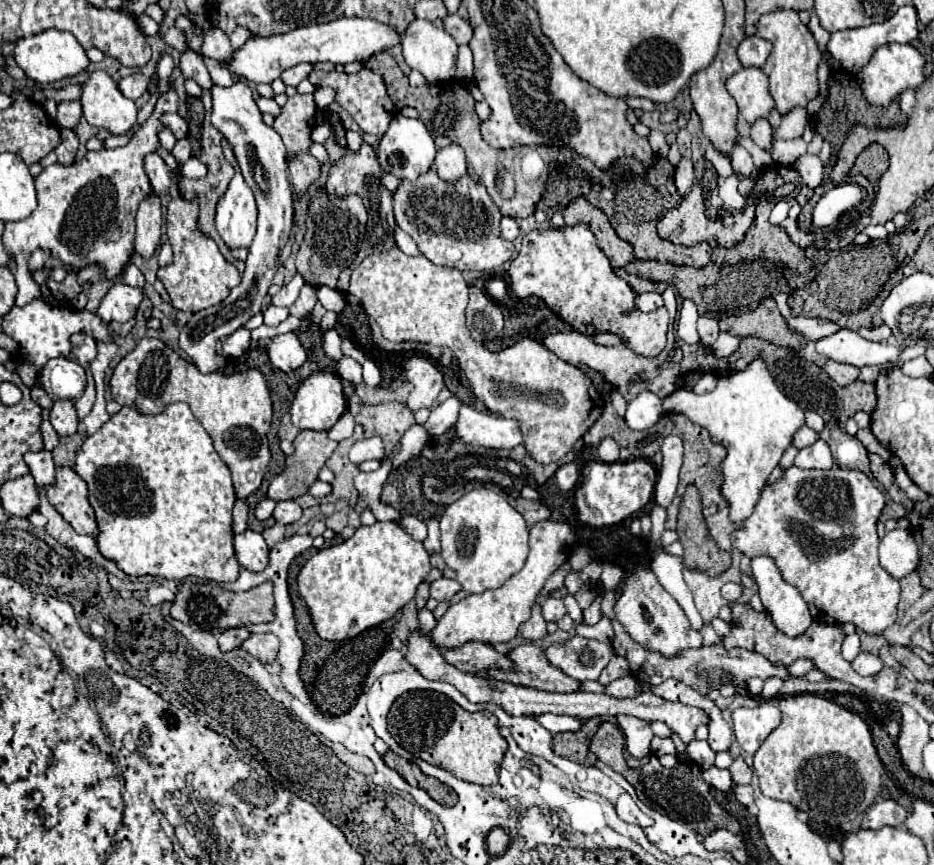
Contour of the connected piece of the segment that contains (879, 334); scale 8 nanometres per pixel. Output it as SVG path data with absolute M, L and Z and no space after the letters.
M879 326L879 328L861 328L859 334L871 342L885 342L891 336L891 330L887 326Z

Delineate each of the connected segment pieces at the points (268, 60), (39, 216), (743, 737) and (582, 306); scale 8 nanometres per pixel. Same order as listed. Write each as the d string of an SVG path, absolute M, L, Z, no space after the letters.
M339 18L327 24L295 28L287 34L277 34L271 38L249 38L239 50L233 52L231 60L223 62L221 66L227 68L233 76L251 80L255 84L271 84L281 76L283 70L301 62L333 62L341 66L349 62L365 62L375 52L387 50L399 42L401 34L397 34L391 26L385 26L371 18Z
M171 86L157 98L153 114L123 148L87 152L81 160L69 166L57 162L47 166L35 178L39 206L25 220L7 222L3 232L3 244L17 262L15 280L19 286L19 306L41 298L41 286L31 278L27 268L27 260L35 248L49 250L53 258L59 258L75 272L87 266L99 266L105 278L123 278L123 270L135 252L133 238L137 208L153 192L143 160L147 154L157 152L159 148L159 130L163 128L161 116L167 112L177 112L177 108L177 92Z
M767 700L757 708L733 710L733 728L739 746L747 754L755 754L761 742L781 724L781 712L775 702Z
M577 224L571 228L563 228L563 230L549 228L549 230L529 232L521 242L521 250L519 250L517 258L511 262L509 276L511 276L511 290L515 292L517 298L529 298L529 296L543 298L555 314L559 314L567 324L571 324L581 334L593 336L595 332L613 332L613 334L625 338L627 344L633 348L633 352L637 352L641 356L649 356L649 358L657 356L665 348L667 310L657 308L647 314L633 310L635 292L631 290L631 286L625 280L621 280L619 276L613 274L613 268L611 268L607 256L603 254L603 250L599 250L593 232L585 224Z

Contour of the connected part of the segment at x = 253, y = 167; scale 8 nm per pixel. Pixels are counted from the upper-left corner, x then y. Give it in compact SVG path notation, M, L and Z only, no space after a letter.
M235 82L231 88L213 86L213 126L229 140L229 144L235 150L237 162L241 166L243 178L249 184L249 188L255 194L257 208L259 208L259 220L257 220L257 234L249 246L249 254L245 260L245 272L241 276L241 284L231 290L231 294L217 306L211 306L195 316L191 322L191 346L187 348L185 342L185 328L183 334L179 334L179 348L193 360L197 370L201 374L223 370L225 358L217 354L215 336L221 332L221 336L229 336L237 328L241 328L251 316L261 312L263 300L267 296L269 284L273 282L273 276L279 268L279 254L285 244L285 240L291 234L293 224L293 192L289 186L289 174L287 174L287 162L285 162L285 146L279 134L267 126L261 120L261 112L253 100L253 92L245 82Z

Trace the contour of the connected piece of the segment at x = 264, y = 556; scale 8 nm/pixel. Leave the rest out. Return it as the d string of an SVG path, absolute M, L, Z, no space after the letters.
M253 530L235 534L235 556L239 564L251 572L261 572L269 564L269 548L263 536Z

